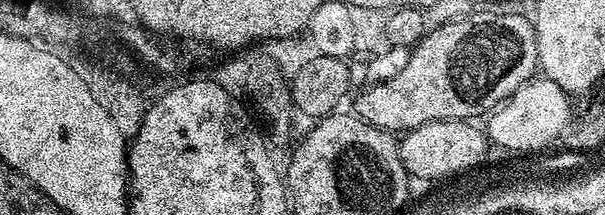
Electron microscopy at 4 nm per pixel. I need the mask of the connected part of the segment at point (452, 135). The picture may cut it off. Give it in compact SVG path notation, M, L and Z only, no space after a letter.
M437 120L416 126L399 139L398 149L406 172L416 179L433 182L458 176L461 172L474 172L478 163L486 159L488 137L477 123L468 120Z

